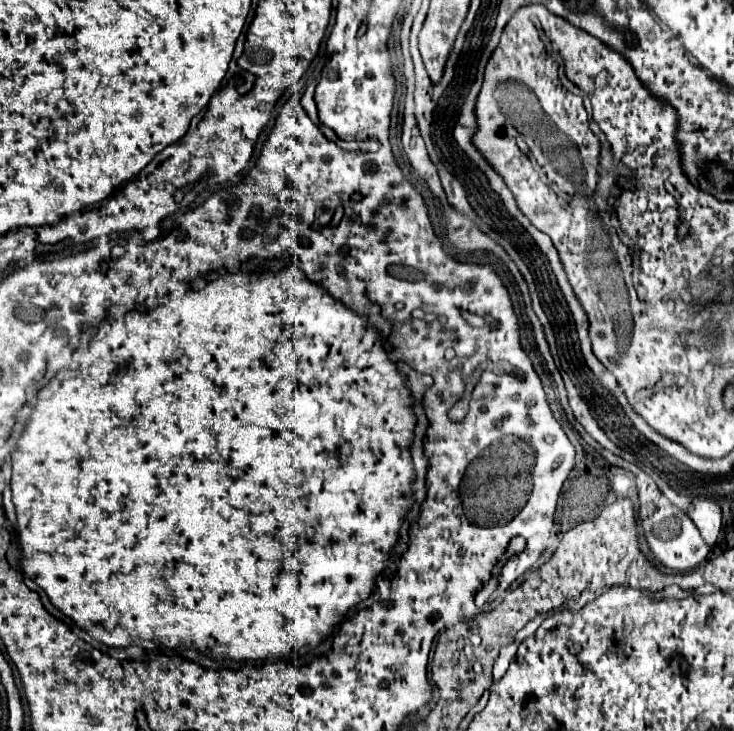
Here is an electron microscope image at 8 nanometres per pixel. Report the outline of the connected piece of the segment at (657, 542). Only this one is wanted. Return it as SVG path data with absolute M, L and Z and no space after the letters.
M643 471L637 473L637 487L639 487L639 501L641 501L639 513L643 521L643 531L645 531L645 537L653 555L657 557L657 563L673 571L689 571L697 567L701 561L705 561L711 547L707 547L705 539L699 535L699 529L695 527L695 523L691 523L689 515L685 515L685 511L673 505L659 491L655 481Z

